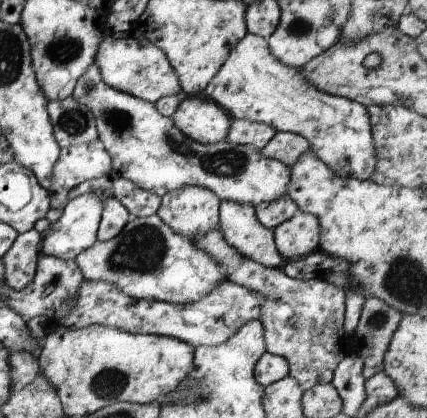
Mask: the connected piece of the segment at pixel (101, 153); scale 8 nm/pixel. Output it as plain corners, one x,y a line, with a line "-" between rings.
99,141
61,149
52,168
49,208
67,204
67,194
77,184
109,176
111,172
110,154

